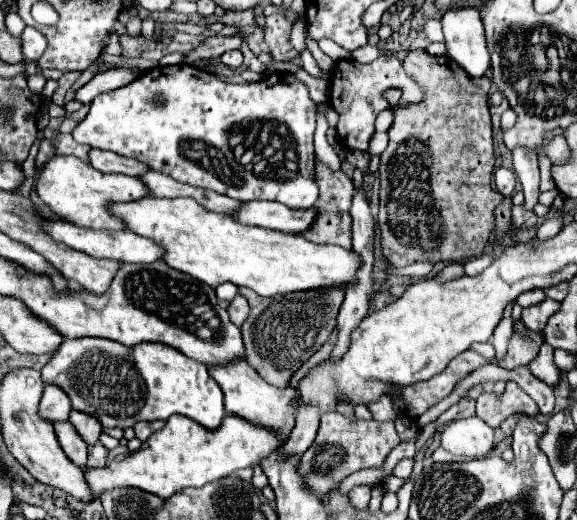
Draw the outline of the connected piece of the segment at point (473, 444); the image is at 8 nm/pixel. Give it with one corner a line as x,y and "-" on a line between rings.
477,416
453,420
441,430
441,446
457,456
487,458
495,448
495,430

